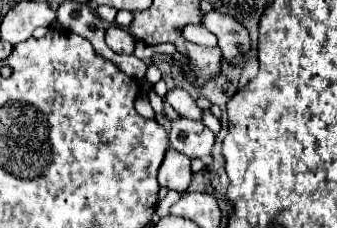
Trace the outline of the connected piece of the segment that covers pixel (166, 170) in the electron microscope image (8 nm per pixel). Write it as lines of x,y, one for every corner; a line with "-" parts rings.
169,149
159,167
159,185
183,193
191,183
191,161
183,153

